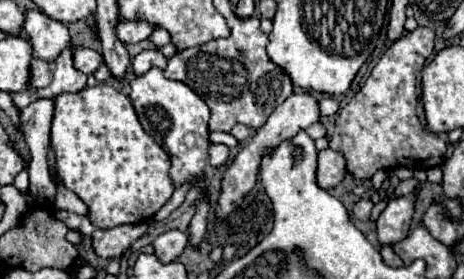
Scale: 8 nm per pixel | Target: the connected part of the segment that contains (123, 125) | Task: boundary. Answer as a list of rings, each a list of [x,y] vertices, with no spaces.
[[[97,84],[77,94],[61,94],[55,100],[51,146],[55,152],[55,178],[75,192],[89,208],[89,220],[95,228],[107,230],[123,224],[151,220],[171,198],[175,184],[169,176],[169,154],[143,130],[131,100],[109,84]]]

